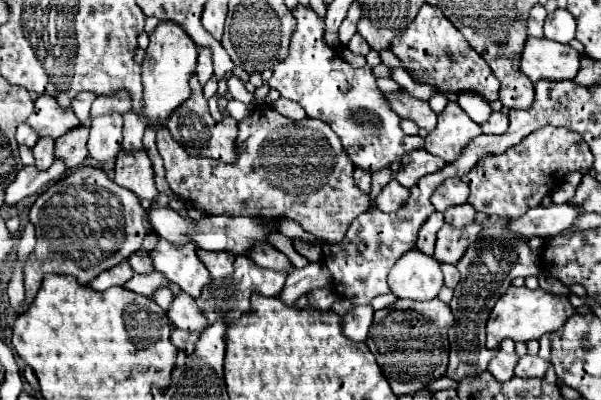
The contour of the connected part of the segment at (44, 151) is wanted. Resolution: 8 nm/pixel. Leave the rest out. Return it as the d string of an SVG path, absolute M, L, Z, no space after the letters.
M41 137L33 147L33 155L35 155L35 167L47 169L55 159L55 141L51 137Z

